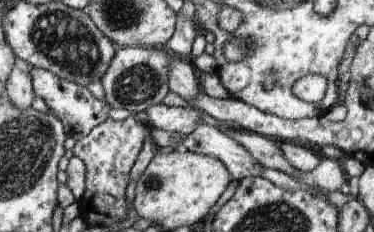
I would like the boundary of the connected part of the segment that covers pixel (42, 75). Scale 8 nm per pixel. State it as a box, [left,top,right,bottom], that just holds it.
[17,61,111,141]

